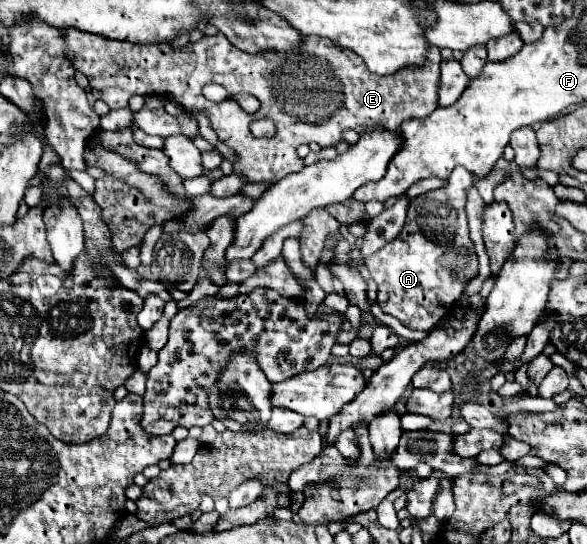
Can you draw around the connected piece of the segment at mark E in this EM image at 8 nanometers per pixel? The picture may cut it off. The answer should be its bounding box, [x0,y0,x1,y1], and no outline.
[65,30,441,184]

